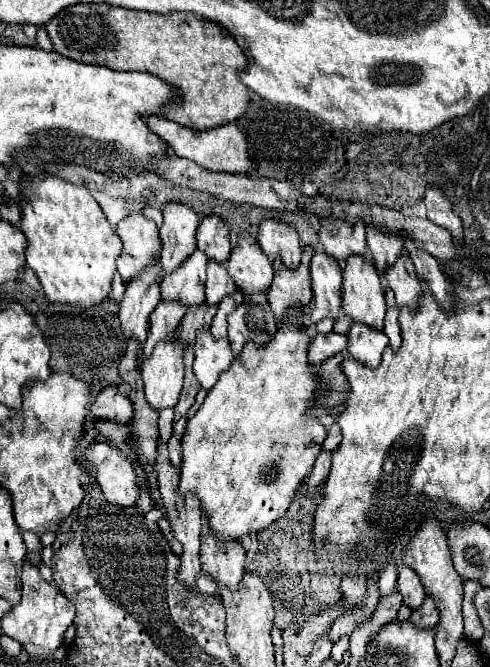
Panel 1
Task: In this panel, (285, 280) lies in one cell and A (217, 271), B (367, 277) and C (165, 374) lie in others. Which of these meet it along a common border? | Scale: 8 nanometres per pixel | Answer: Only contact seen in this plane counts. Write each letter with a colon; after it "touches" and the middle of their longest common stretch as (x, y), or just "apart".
A: apart
B: apart
C: apart

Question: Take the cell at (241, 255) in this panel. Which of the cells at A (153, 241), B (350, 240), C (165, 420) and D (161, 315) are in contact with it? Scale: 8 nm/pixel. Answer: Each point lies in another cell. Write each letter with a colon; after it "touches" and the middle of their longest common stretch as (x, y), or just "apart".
A: apart
B: apart
C: apart
D: apart

